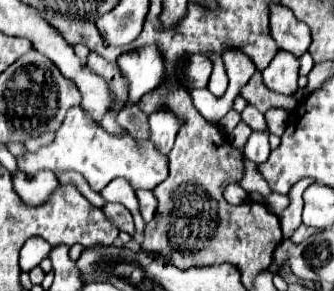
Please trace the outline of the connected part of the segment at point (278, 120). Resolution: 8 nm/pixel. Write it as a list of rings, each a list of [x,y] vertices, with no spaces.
[[[271,108],[265,113],[265,119],[270,134],[282,136],[286,127],[289,113],[284,109]]]

